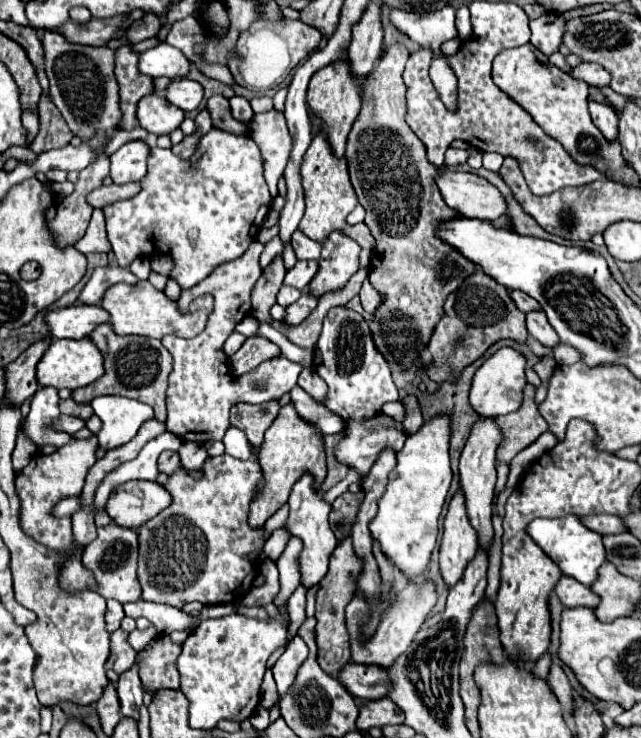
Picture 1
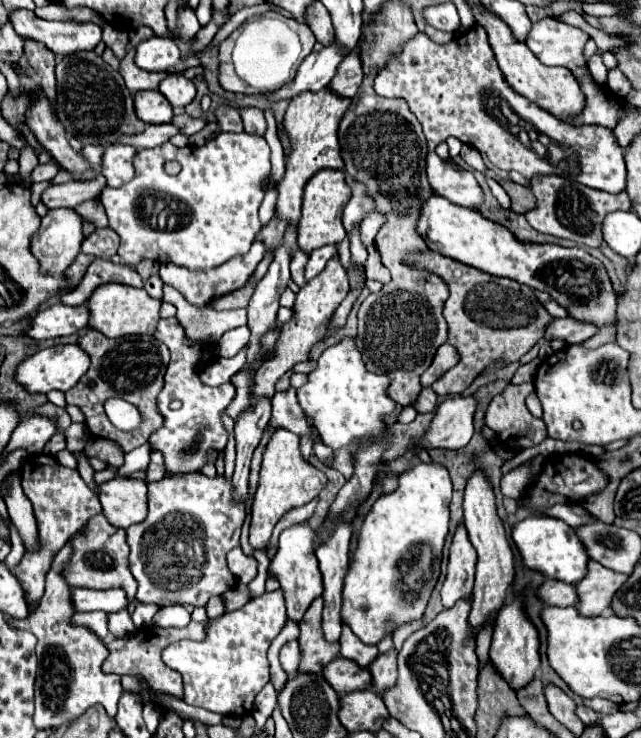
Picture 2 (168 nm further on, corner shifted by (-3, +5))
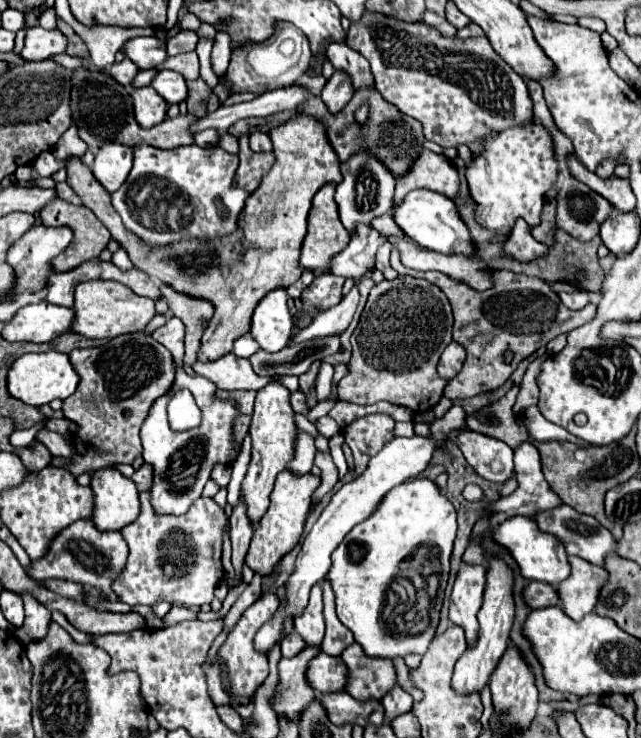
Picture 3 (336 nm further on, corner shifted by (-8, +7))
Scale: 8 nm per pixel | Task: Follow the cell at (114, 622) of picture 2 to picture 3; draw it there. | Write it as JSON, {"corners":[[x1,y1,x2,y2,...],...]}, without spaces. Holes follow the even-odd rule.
{"corners":[[92,519,74,521,52,541,48,555,32,563,28,575,32,579,46,579,44,575,70,575,70,581,88,585,96,589,102,597,118,599,114,595,112,585,114,585,114,579,122,575,120,571,126,565,126,555,128,555,128,547,120,531,98,531]]}

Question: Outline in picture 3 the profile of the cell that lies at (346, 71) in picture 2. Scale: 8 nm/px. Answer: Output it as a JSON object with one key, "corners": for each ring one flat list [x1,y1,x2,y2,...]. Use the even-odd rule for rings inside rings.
{"corners":[[334,71,334,75,326,81,322,89,322,101,328,105,328,109,340,111,354,95,354,87,350,87,350,75,342,75,342,71]]}

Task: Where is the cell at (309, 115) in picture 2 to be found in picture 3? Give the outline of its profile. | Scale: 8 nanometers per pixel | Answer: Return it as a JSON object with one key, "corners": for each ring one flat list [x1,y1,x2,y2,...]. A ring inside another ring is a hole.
{"corners":[[298,115,298,119,290,119,290,123,282,123,282,127,274,127,274,131,270,131,270,139,274,143,276,163,264,175,260,187,246,201,246,209,242,211,238,229,234,233,230,233,222,239,216,239,216,241,188,241,188,239,184,239,180,243,172,243,166,247,154,247,154,251,150,247,144,247,136,235,132,235,130,231,126,231,126,227,122,227,122,219,118,219,118,213,114,211,114,207,110,203,110,193,98,183,98,179,94,179,92,169,88,165,84,165,80,157,66,159,66,169,68,169,66,183,82,199,82,203,88,209,92,209,92,213,108,227,108,231,122,245,122,249,128,251,128,257,132,259,134,267,142,269,154,281,162,281,162,283,172,285,180,293,188,293,192,297,204,297,204,299,212,301,216,311,212,317,212,325,202,335,202,349,198,353,198,359,204,363,230,353,234,339,250,331,252,311,268,291,272,291,276,287,288,287,300,279,302,267,298,263,298,257,300,257,302,241,306,237,306,217,310,211,312,197,316,195,316,191,324,183,330,183,330,181,340,183,342,181,342,173,338,171,340,161,338,161,338,157,334,157,334,149,330,147,330,141,326,139,326,131,322,131,322,123,318,123,318,119,310,119,310,115]]}

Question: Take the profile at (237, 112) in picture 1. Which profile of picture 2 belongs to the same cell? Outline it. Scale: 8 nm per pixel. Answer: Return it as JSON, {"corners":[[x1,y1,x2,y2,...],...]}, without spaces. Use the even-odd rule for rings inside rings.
{"corners":[[241,109,241,117,243,117,243,125,245,125,245,133,249,135,259,135,263,137,267,131,267,121,263,117,263,111,259,109]]}

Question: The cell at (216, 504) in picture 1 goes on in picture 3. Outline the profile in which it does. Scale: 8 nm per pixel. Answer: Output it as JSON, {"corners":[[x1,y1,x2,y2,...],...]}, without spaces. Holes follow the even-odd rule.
{"corners":[[150,491,140,493,142,511,138,519,122,529,122,537,130,547,130,555,114,591,122,603,154,605,168,601,170,605,200,607,212,601,216,585,224,577,222,541,228,533,228,515,214,497,200,497,184,515,154,515]]}

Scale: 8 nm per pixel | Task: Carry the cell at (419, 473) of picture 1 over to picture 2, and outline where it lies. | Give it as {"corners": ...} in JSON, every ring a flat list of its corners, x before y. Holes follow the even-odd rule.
{"corners":[[421,463,419,467,413,467,411,471,403,473,399,487,391,495,379,497,375,501,375,505,371,507,371,511,365,515,365,521,363,521,363,525,359,529,359,535,357,535,357,547,355,547,353,553,349,553,347,575,343,579,343,591,341,591,341,597,343,597,341,621,345,625,349,625,351,631,365,645,377,645,383,637,391,635,397,627,423,617,433,581,421,591,421,597,401,597,401,593,397,593,397,589,393,589,393,585,397,585,397,561,401,561,401,557,413,545,427,543,433,551,435,567,437,567,437,563,441,561,441,551,443,551,443,545,445,545,445,537,449,533,449,503,451,503,449,473,437,463,431,463,431,465]]}

